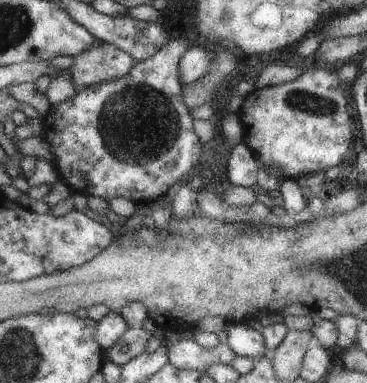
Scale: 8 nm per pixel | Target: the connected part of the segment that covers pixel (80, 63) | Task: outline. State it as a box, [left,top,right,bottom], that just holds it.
[68,42,134,87]

